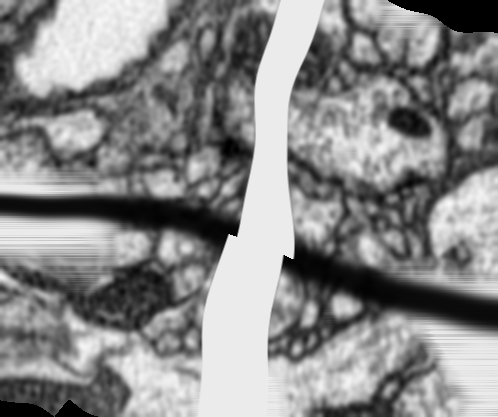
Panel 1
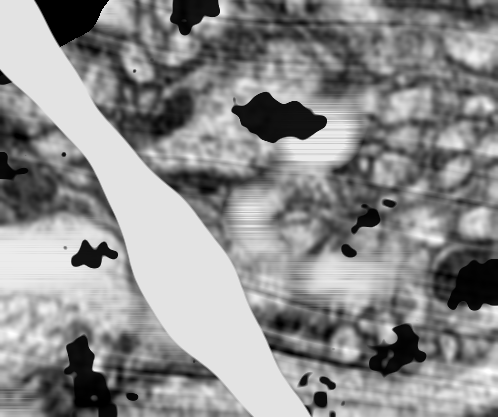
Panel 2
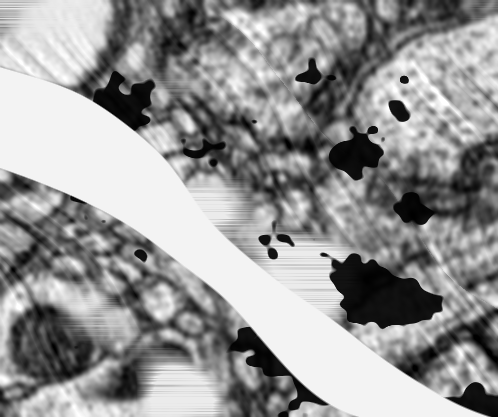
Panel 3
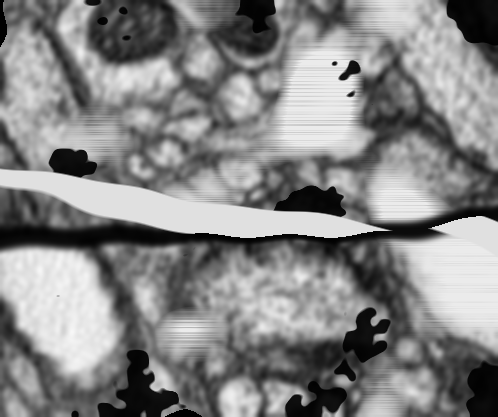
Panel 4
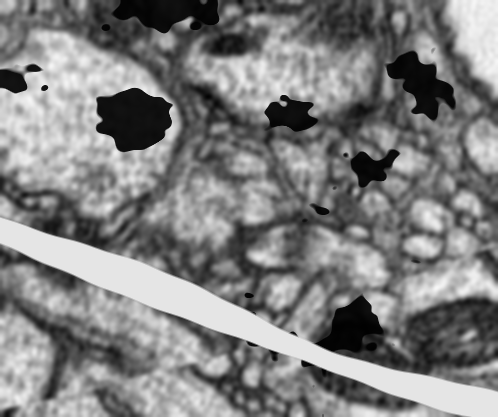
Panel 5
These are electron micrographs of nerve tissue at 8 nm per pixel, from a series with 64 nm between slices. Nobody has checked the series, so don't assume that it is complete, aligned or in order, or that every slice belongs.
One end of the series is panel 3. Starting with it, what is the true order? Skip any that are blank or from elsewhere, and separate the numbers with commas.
3, 4, 2, 5, 1

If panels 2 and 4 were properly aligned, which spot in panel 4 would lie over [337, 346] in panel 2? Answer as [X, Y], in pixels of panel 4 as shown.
[377, 60]

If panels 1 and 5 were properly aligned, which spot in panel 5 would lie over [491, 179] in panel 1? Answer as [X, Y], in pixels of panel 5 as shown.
[126, 69]

